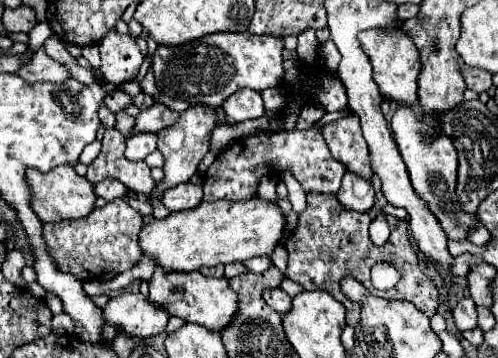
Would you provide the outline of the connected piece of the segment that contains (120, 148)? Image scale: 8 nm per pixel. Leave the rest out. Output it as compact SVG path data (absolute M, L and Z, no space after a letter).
M107 128L103 136L103 148L99 156L87 166L85 178L93 184L105 178L117 178L127 188L149 196L153 190L153 178L149 174L149 166L139 160L131 162L125 160L125 136L119 130Z

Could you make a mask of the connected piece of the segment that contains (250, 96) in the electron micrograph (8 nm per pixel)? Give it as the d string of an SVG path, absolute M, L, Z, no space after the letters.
M237 90L233 98L227 98L223 104L229 122L245 122L253 118L261 118L265 114L265 106L261 94L253 94L253 90Z

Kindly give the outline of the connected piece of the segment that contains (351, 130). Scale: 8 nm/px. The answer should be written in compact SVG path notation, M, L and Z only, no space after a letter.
M347 114L335 122L323 126L323 138L339 162L347 166L349 172L359 174L361 178L371 178L371 162L369 162L369 146L361 132L361 122L357 114Z

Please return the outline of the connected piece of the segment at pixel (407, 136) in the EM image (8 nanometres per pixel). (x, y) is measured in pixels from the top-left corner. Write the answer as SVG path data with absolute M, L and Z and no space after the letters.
M401 106L395 112L391 126L393 126L393 134L395 134L395 140L397 140L399 152L405 160L405 164L407 164L411 184L413 184L417 196L427 202L431 214L439 220L439 224L445 230L449 240L467 240L469 232L479 226L479 220L477 220L475 214L465 212L459 198L457 198L455 186L457 186L459 164L457 164L457 150L455 150L453 142L443 134L443 136L439 136L439 140L425 146L423 136L431 130L429 130L429 126L425 126L425 122L415 118L415 112L409 106Z

